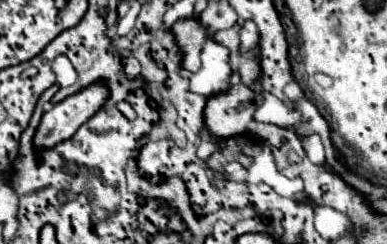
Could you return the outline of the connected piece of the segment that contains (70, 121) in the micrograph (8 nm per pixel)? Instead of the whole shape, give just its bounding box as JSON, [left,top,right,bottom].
[32,83,108,151]

